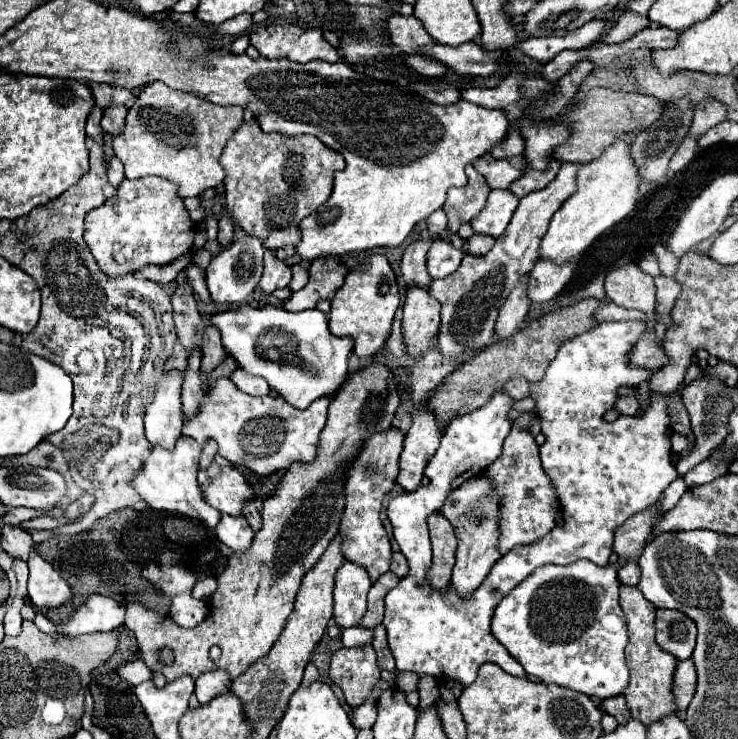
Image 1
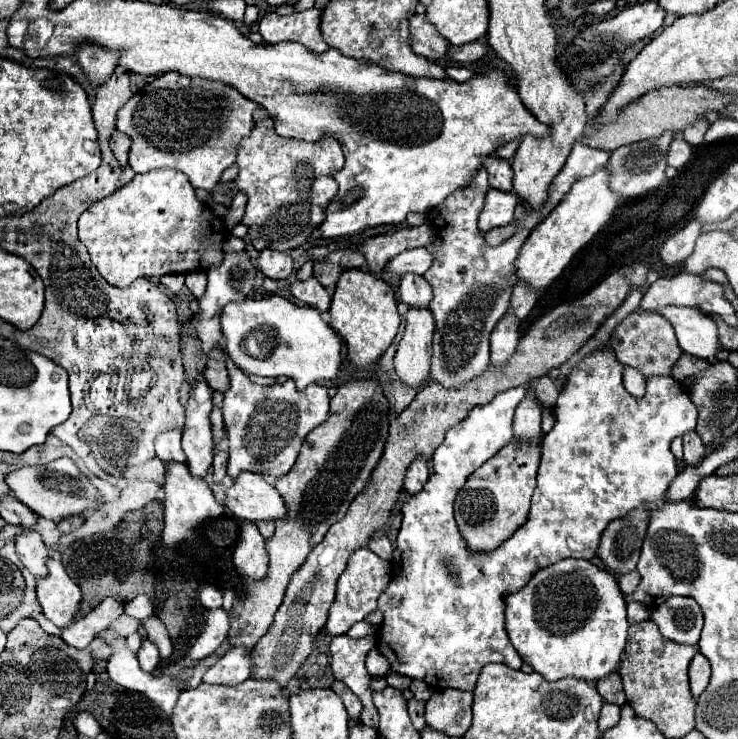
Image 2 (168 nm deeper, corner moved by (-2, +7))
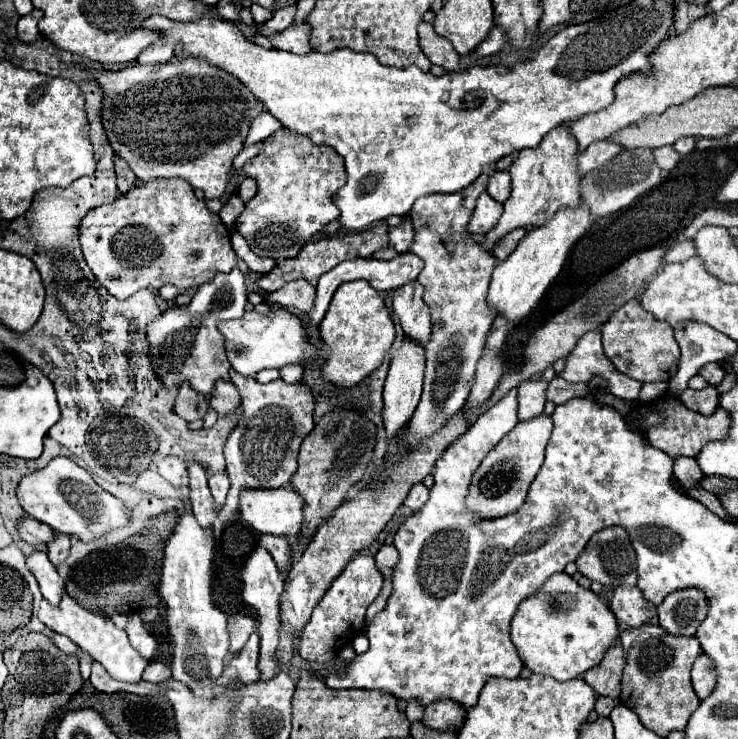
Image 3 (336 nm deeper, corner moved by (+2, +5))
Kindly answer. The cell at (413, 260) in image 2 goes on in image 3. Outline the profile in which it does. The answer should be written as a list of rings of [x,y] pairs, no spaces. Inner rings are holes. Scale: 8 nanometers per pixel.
[[[408,252],[408,254],[398,254],[398,256],[392,258],[392,260],[372,260],[372,258],[344,260],[342,264],[334,266],[330,272],[326,272],[326,274],[318,280],[318,286],[316,286],[318,296],[316,296],[314,308],[308,312],[312,326],[318,326],[318,324],[320,324],[320,320],[324,318],[324,314],[326,314],[326,310],[328,310],[328,302],[332,300],[336,288],[338,288],[342,282],[350,282],[350,280],[366,280],[374,290],[378,290],[378,292],[390,292],[390,290],[396,290],[396,288],[408,284],[410,280],[416,280],[416,276],[422,272],[422,268],[424,268],[422,258],[414,256],[412,252]]]

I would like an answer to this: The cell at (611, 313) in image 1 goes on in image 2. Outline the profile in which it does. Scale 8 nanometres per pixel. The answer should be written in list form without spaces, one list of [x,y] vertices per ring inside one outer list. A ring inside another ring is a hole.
[[[678,306],[658,308],[658,312],[666,320],[670,320],[670,324],[676,330],[680,348],[686,354],[692,354],[702,360],[712,360],[722,350],[718,326],[712,316],[702,314],[698,308],[678,308]]]

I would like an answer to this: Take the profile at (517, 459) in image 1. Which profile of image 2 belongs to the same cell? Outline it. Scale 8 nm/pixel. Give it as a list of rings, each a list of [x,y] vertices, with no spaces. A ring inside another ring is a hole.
[[[524,396],[524,400],[518,404],[514,414],[514,436],[538,438],[542,434],[540,416],[542,416],[542,406],[536,400],[536,396],[532,398]]]

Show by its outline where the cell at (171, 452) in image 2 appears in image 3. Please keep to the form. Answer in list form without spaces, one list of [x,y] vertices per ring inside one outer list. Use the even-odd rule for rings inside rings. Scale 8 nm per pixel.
[[[166,456],[158,462],[158,474],[164,476],[172,486],[188,486],[188,470],[182,458]]]

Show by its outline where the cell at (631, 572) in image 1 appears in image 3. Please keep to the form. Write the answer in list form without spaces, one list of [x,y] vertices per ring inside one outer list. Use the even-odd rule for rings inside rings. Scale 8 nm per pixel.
[[[618,586],[610,600],[610,610],[616,620],[628,628],[638,628],[656,616],[656,606],[644,600],[636,586]]]

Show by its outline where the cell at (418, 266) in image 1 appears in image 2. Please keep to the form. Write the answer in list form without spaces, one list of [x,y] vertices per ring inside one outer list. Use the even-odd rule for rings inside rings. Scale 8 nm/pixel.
[[[406,274],[406,276],[400,280],[398,300],[404,302],[408,308],[428,308],[430,298],[432,298],[432,288],[430,288],[430,284],[424,280],[424,276]]]

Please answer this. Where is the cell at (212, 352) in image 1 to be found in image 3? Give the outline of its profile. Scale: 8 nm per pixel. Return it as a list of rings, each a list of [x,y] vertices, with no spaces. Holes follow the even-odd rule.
[[[216,380],[214,390],[210,394],[210,406],[220,416],[224,416],[224,414],[236,410],[238,404],[240,404],[240,396],[238,396],[238,390],[234,388],[234,384],[228,380]]]

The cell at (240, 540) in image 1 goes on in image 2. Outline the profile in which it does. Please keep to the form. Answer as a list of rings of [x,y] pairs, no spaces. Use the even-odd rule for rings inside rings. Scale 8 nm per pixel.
[[[240,522],[240,542],[234,548],[234,566],[242,576],[252,580],[262,580],[268,574],[266,540],[252,522]]]

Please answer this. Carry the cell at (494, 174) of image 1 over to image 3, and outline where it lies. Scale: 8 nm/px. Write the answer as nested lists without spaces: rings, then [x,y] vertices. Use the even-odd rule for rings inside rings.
[[[494,170],[488,178],[488,194],[498,200],[506,202],[510,196],[510,174],[506,170]]]

